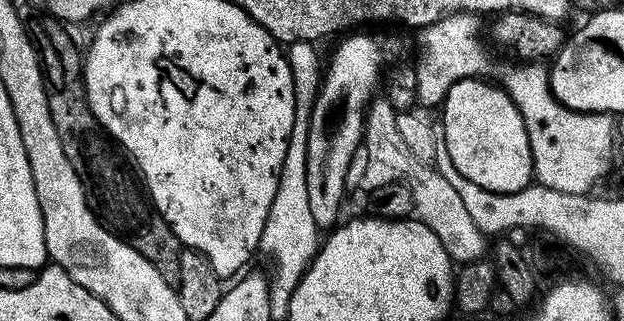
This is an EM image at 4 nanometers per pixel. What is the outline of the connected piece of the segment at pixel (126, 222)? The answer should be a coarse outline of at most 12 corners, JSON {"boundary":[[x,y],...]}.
{"boundary":[[29,20],[60,145],[102,226],[176,289],[184,250],[86,100],[84,55]]}

